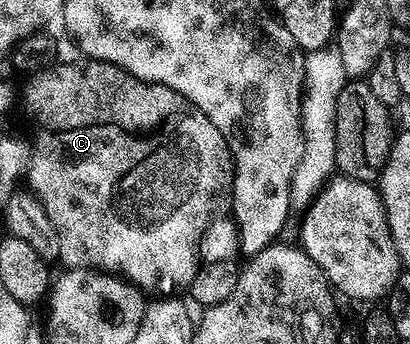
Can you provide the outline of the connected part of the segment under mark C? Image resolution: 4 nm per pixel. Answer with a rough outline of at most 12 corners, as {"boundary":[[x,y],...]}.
{"boundary":[[34,76],[67,269],[190,288],[235,162],[184,95]]}

